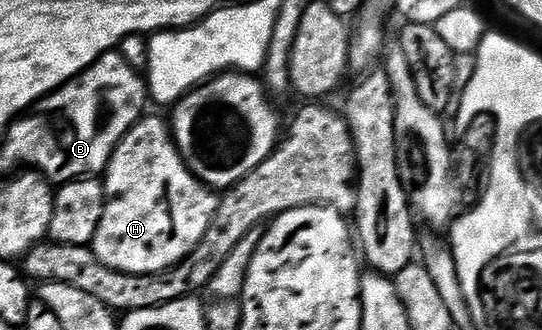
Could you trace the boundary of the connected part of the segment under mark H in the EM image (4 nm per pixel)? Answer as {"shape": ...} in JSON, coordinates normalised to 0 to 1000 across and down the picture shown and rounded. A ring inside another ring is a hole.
{"shape":[[[262,352],[255,370],[227,412],[227,424],[212,448],[212,461],[205,473],[199,503],[190,518],[190,548],[194,555],[194,627],[190,630],[190,655],[183,667],[183,691],[175,703],[168,752],[175,764],[175,776],[183,776],[183,788],[190,800],[197,800],[197,812],[212,812],[229,830],[292,830],[308,812],[315,812],[323,800],[330,800],[343,782],[360,752],[360,739],[367,739],[367,727],[375,727],[375,703],[382,703],[382,679],[389,679],[389,655],[397,655],[397,630],[400,627],[402,591],[395,585],[378,555],[367,548],[363,536],[349,518],[349,503],[334,479],[334,467],[327,458],[327,433],[319,427],[319,400],[310,367],[304,370],[297,358],[275,358],[277,352]]]}

